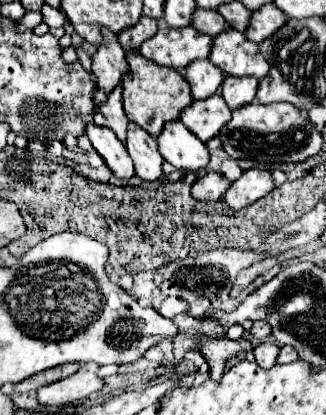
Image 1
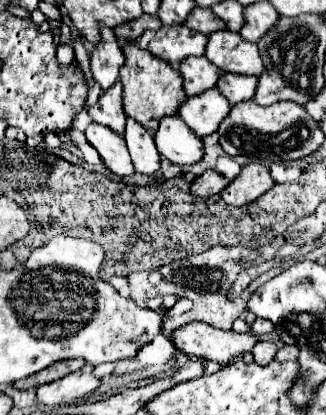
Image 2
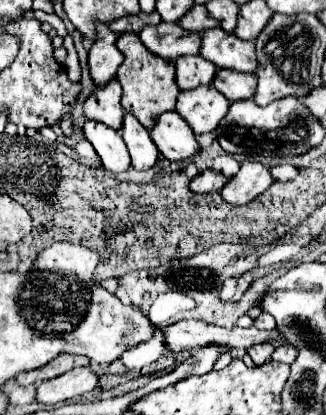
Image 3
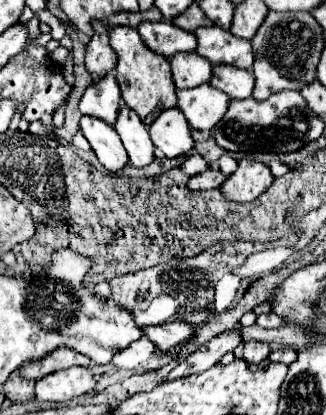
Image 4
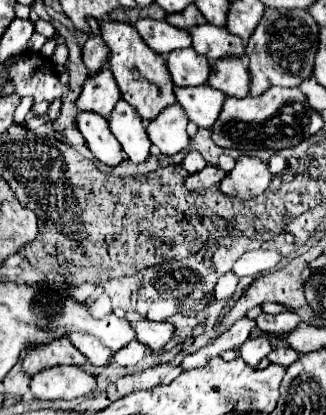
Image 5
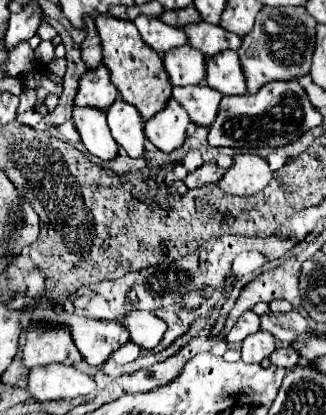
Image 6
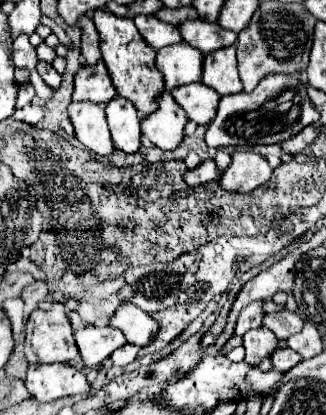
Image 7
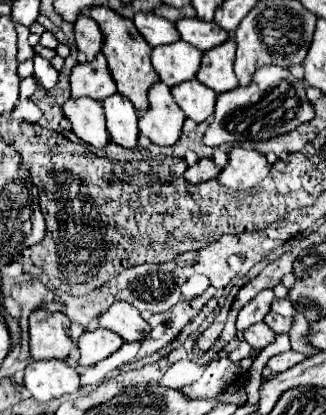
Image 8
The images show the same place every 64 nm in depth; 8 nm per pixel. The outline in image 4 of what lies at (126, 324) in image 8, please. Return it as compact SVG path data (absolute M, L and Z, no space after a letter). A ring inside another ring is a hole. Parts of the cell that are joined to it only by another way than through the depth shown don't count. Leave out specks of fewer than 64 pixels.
M164 322L156 326L142 326L144 336L154 342L160 352L172 350L176 344L184 344L194 338L194 330L186 322Z

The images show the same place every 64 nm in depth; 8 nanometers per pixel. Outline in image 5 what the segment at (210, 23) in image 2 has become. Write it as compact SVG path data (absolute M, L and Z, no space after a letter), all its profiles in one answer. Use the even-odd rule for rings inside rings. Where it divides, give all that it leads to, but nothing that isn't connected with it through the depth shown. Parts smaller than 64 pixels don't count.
M190 4L190 6L188 6L186 10L182 10L182 12L168 14L168 16L166 16L166 22L168 22L168 24L172 24L172 26L176 26L176 28L188 30L190 26L204 24L204 22L206 22L206 18L200 14L200 10L198 10L194 4Z

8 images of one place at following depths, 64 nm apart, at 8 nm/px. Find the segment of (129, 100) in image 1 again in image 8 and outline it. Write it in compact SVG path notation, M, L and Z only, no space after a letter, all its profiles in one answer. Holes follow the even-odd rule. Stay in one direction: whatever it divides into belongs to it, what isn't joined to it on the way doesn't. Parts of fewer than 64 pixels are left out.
M108 6L90 8L90 18L94 18L98 22L98 26L102 28L102 34L104 34L102 52L104 52L104 56L108 60L108 68L112 72L112 78L114 78L116 86L118 86L118 92L122 96L130 98L130 102L134 104L136 110L148 108L146 92L148 92L150 84L158 82L158 76L156 76L156 72L152 68L152 62L150 62L152 48L140 36L140 32L136 30L136 26L134 26L134 22L130 18L122 18L120 14L112 12Z

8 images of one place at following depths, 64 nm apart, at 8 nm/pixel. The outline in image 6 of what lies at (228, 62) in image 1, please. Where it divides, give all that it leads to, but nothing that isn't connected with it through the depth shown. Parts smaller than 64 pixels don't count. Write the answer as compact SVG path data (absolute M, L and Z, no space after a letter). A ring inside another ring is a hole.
M196 22L196 24L184 26L182 30L188 36L188 44L206 56L214 56L228 48L238 50L238 46L240 46L240 36L236 36L216 24Z

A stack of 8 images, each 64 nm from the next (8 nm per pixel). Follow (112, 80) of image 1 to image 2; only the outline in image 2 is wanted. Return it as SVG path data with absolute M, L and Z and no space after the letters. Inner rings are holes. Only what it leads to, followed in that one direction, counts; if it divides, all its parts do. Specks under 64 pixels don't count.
M100 26L100 36L100 44L90 54L90 66L94 80L102 86L102 90L108 90L118 80L118 70L124 64L124 54L112 28Z

